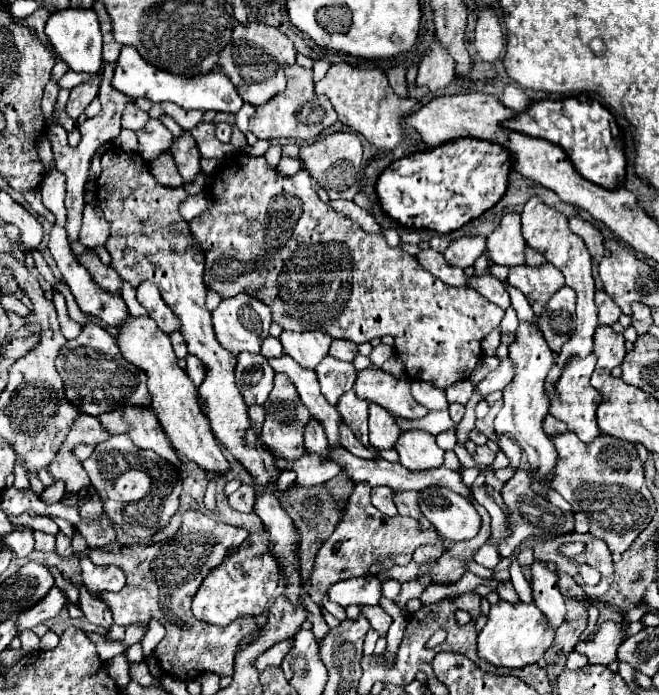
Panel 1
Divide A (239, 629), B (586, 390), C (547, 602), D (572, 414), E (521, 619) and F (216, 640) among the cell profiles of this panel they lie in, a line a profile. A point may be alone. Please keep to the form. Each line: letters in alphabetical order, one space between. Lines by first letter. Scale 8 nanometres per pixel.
A F
B D
C
E

